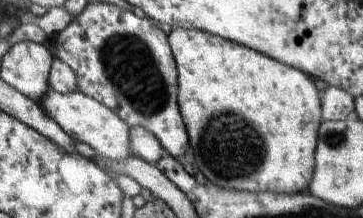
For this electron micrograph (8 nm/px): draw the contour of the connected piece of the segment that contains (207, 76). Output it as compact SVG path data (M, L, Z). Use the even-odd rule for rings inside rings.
M172 29L168 36L168 42L172 49L178 73L179 111L185 123L190 147L193 149L195 167L202 173L202 176L221 189L246 192L269 191L269 193L278 193L279 195L309 194L309 183L313 179L313 169L315 169L314 155L318 129L323 119L321 93L317 90L313 81L307 77L307 74L280 61L275 61L275 59L271 59L263 53L257 53L257 51L253 51L248 47L243 47L239 43L199 30Z

